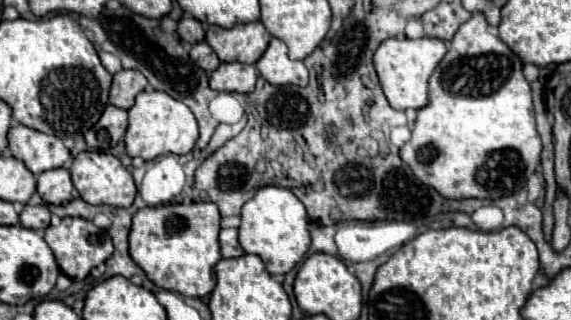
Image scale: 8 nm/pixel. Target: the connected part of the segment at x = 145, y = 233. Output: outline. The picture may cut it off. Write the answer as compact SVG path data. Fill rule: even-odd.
M215 203L157 205L135 213L129 233L129 255L147 277L169 291L185 297L207 297L215 289L215 265L221 259L219 231L221 215Z

